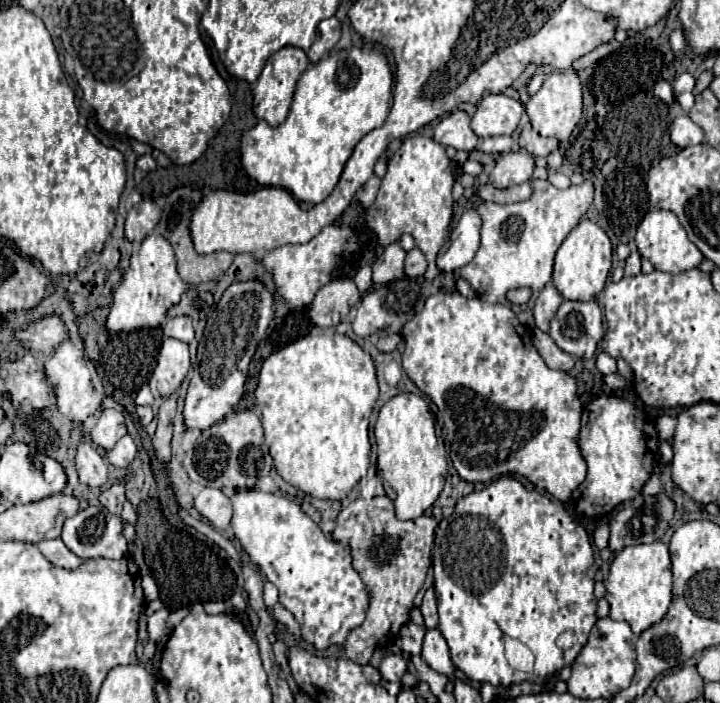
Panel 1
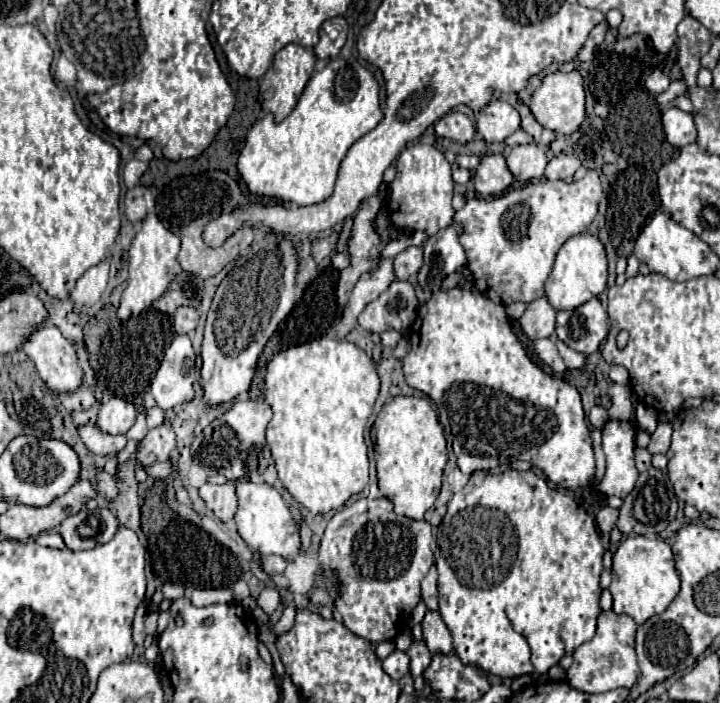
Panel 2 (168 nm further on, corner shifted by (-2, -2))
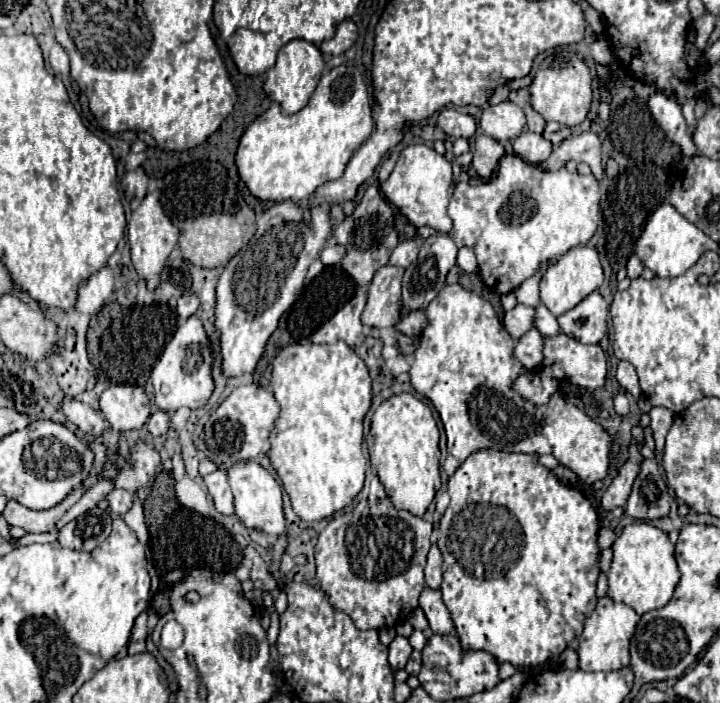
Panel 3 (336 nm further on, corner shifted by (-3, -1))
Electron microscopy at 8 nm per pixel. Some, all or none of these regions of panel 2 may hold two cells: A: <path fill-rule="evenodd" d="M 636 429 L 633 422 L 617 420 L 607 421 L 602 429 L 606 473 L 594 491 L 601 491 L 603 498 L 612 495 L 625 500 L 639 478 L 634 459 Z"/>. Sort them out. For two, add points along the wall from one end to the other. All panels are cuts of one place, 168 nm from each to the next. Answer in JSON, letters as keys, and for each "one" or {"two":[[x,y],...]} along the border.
{"A":"one"}

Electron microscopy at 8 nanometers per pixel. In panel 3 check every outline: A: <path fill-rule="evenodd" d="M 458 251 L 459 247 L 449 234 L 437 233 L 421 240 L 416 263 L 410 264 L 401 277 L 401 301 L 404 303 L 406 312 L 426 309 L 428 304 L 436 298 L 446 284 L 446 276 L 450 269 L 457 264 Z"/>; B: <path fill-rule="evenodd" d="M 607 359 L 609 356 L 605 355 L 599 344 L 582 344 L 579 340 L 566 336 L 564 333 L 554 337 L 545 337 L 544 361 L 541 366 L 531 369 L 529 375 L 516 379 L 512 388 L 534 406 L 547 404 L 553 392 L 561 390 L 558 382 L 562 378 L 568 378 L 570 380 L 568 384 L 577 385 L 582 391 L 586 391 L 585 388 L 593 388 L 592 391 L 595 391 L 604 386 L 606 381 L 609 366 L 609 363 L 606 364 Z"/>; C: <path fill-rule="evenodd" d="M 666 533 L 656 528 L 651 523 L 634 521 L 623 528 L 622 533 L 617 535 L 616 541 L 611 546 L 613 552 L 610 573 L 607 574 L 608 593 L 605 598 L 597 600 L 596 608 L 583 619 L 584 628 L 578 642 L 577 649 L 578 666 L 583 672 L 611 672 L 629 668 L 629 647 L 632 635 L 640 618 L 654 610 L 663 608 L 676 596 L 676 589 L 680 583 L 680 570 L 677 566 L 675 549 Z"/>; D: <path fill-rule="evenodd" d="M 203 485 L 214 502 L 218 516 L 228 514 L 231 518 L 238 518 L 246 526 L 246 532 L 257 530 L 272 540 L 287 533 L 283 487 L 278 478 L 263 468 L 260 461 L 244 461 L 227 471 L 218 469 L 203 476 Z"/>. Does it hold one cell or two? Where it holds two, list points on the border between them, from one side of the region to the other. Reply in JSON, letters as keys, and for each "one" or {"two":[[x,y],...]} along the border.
{"A":"one","B":"one","C":{"two":[[607,596],[615,601],[626,603],[641,616]]},"D":{"two":[[227,471],[226,475],[232,495],[234,516]]}}

